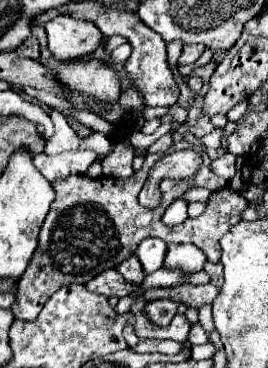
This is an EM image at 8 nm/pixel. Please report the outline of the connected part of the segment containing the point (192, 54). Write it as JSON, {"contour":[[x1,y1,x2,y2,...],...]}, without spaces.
{"contour":[[187,45,187,47,183,47,183,53,181,53,179,63,181,65,195,65,203,51,205,51,203,45]]}

